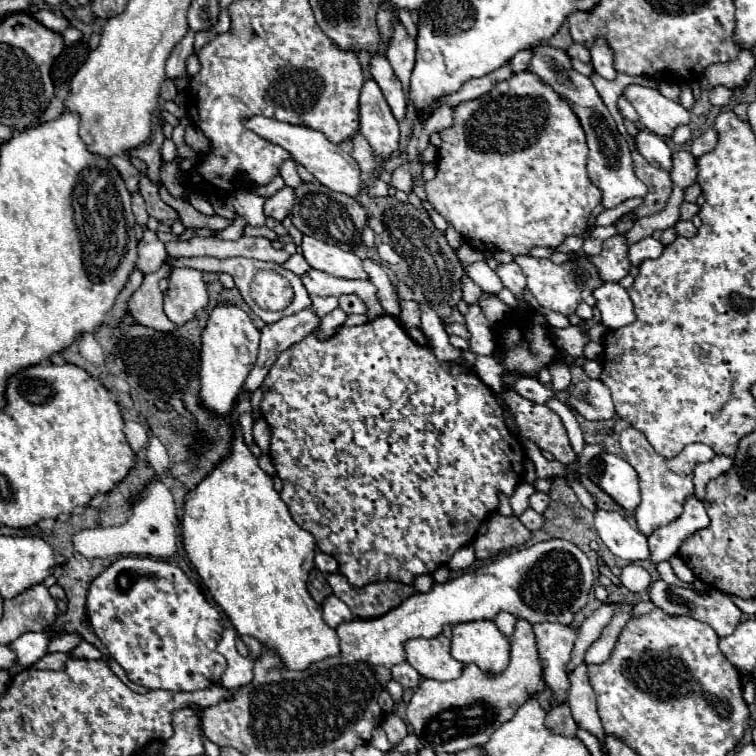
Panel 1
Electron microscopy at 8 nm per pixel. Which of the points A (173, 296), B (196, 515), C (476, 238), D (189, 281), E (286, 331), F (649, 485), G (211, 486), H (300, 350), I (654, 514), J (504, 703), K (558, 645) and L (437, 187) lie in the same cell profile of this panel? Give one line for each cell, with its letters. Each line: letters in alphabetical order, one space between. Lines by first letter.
A D
B G
C L
E
F I
H
J
K

